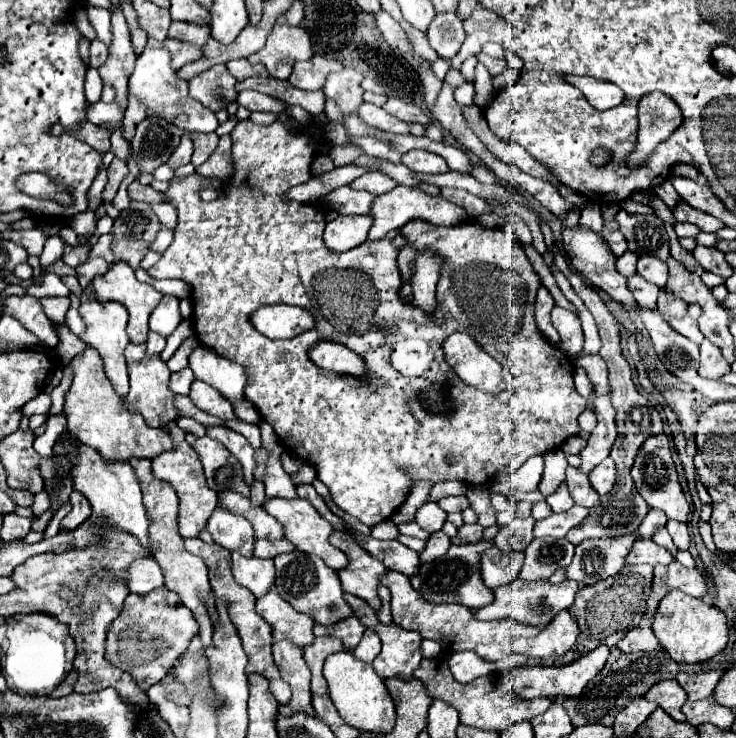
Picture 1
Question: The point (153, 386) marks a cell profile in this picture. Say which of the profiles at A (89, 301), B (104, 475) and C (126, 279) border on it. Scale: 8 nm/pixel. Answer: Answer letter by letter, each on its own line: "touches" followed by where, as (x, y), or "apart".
A: touches (127, 368)
B: apart
C: touches (137, 342)

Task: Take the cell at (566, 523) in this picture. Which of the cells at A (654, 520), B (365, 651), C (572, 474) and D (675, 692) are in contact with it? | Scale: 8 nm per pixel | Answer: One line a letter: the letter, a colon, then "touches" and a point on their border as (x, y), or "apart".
A: apart
B: apart
C: touches (582, 505)
D: apart

